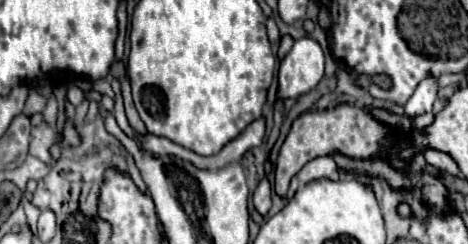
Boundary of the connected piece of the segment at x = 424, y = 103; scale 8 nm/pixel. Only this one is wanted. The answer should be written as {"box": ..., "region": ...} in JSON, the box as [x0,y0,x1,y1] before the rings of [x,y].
{"box":[404,77,438,119],"region":[[[426,77],[414,91],[414,95],[408,99],[406,107],[404,107],[404,115],[414,119],[418,115],[430,113],[432,111],[432,103],[436,99],[438,87],[436,87],[436,79],[434,77]]]}

